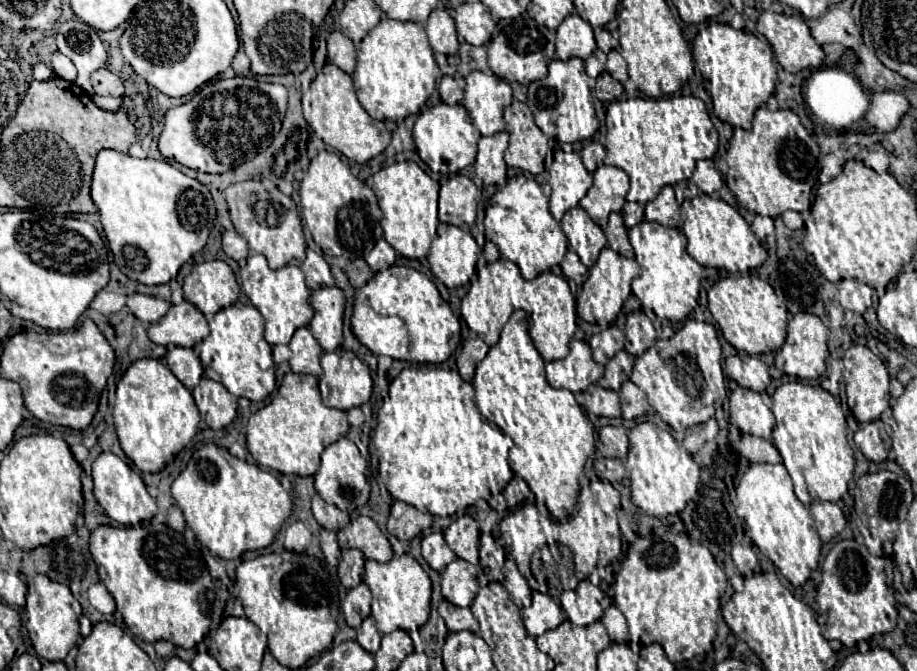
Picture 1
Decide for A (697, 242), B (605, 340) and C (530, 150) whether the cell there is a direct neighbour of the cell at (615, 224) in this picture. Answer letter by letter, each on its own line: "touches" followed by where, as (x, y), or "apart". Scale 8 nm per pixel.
A: apart
B: apart
C: apart

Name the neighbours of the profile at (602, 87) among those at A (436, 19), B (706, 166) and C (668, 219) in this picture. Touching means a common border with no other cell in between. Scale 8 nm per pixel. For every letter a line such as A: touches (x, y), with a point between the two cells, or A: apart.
A: apart
B: apart
C: apart

